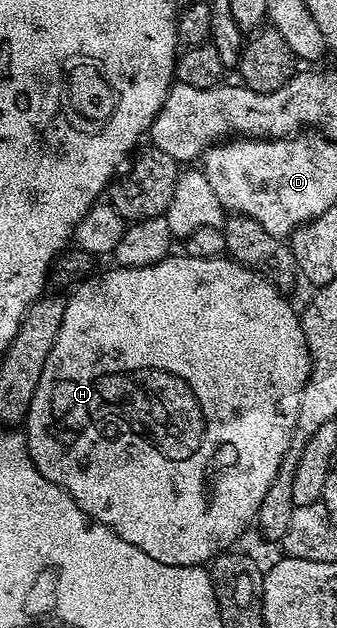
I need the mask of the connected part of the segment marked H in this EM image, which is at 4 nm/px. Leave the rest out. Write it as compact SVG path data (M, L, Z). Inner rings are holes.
M172 254L159 264L140 268L111 266L108 272L92 275L66 297L67 305L53 350L45 362L37 394L27 411L25 435L27 449L41 474L61 486L81 506L94 523L109 526L125 542L145 550L149 558L169 566L203 566L228 551L231 544L259 515L266 491L274 484L285 450L297 422L301 394L311 373L311 355L305 342L300 313L286 300L284 293L252 268L228 258L191 257Z

